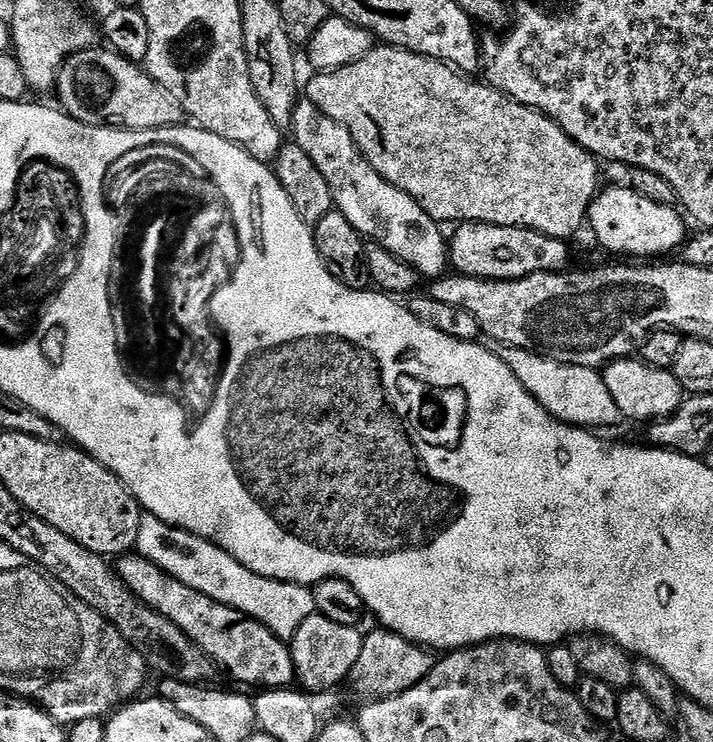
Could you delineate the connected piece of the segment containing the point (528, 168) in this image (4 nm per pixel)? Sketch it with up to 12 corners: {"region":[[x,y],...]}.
{"region":[[376,46],[306,98],[438,222],[571,241],[596,157]]}

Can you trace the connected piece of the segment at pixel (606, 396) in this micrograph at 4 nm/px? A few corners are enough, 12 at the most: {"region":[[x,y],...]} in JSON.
{"region":[[488,340],[553,420],[621,423],[603,371]]}

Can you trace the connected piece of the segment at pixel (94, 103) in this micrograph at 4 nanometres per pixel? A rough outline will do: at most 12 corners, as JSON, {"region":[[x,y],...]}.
{"region":[[107,46],[69,56],[54,92],[82,124],[180,126],[178,101]]}

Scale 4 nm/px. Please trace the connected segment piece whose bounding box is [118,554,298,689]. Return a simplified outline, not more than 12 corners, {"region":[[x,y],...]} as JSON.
{"region":[[138,554],[118,575],[238,683],[287,688],[291,647]]}

